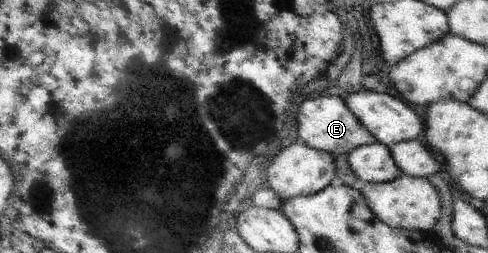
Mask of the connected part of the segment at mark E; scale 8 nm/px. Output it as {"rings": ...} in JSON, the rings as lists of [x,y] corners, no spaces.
{"rings":[[[321,96],[312,100],[308,99],[298,110],[298,141],[340,156],[340,154],[350,154],[356,150],[357,146],[370,146],[377,140],[360,124],[360,121],[346,106],[342,97]]]}

